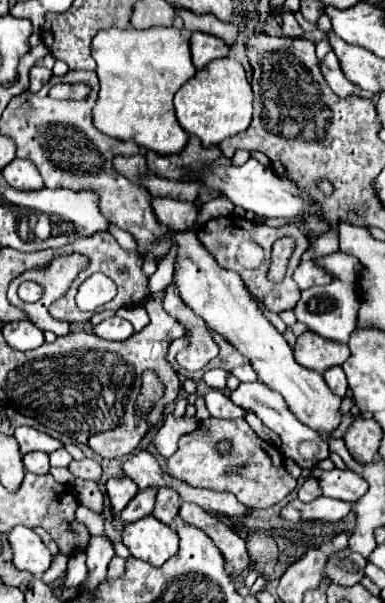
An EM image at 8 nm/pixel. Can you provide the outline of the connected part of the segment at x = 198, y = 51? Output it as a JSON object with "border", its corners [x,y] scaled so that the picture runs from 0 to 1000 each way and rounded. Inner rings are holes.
{"border":[[[501,53],[491,63],[491,73],[496,73],[496,96],[501,96],[501,106],[512,116],[522,116],[538,103],[548,103],[558,96],[590,93],[590,86],[595,86],[595,80],[584,76],[579,66],[527,56],[527,53]]]}

